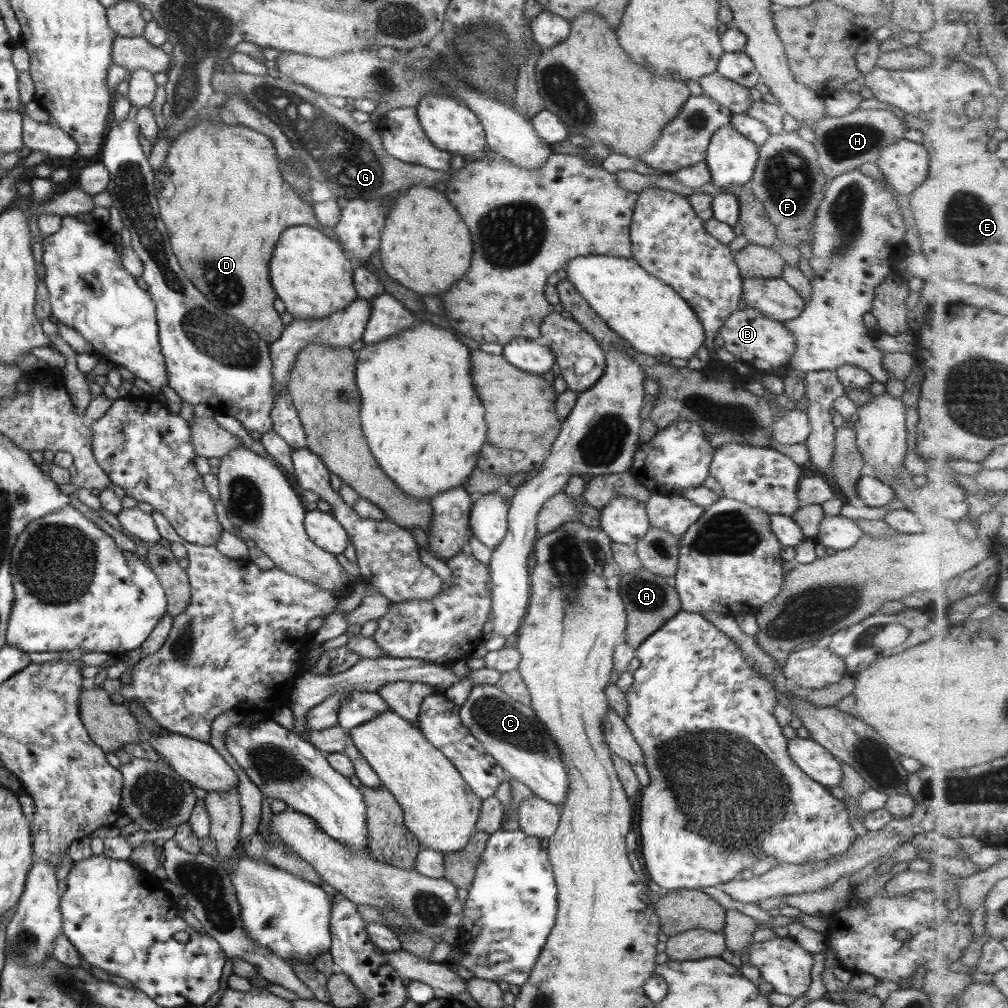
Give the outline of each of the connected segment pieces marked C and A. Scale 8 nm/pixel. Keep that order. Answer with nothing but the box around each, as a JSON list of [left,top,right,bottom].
[[458,685,569,808],[619,567,680,650]]

